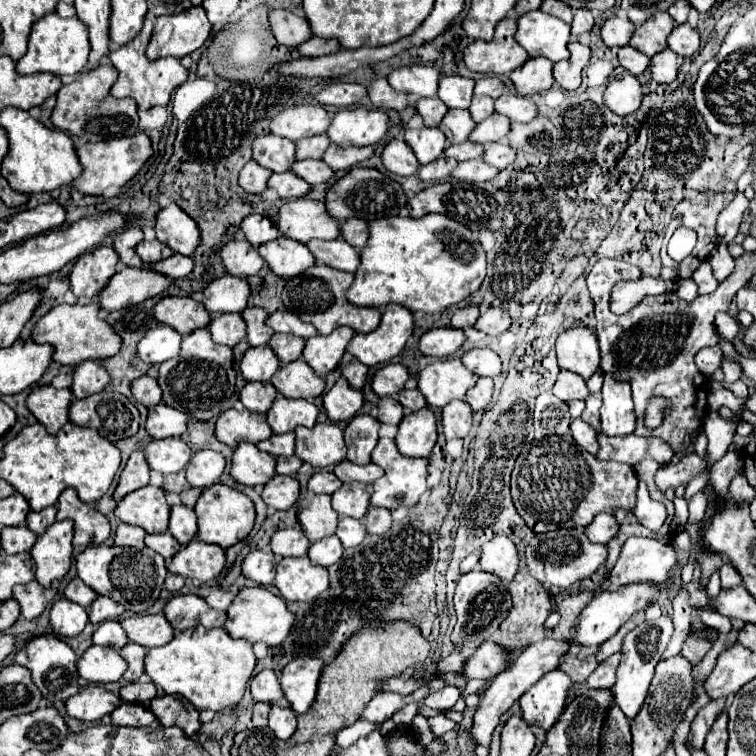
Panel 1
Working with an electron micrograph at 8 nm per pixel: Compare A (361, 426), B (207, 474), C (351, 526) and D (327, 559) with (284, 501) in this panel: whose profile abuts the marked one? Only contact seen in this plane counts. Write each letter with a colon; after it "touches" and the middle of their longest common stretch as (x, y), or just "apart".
A: apart
B: apart
C: apart
D: apart

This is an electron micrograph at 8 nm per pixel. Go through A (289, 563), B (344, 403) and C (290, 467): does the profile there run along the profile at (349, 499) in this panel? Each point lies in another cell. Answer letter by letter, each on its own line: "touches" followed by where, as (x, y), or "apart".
A: apart
B: apart
C: apart

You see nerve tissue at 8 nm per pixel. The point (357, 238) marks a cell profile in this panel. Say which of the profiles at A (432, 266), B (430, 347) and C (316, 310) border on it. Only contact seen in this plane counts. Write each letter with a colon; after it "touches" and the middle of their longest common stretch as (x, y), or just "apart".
A: touches (366, 237)
B: apart
C: apart

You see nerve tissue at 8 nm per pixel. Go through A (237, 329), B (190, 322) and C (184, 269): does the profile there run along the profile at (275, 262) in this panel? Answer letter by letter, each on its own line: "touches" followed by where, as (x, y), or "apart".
A: apart
B: apart
C: apart

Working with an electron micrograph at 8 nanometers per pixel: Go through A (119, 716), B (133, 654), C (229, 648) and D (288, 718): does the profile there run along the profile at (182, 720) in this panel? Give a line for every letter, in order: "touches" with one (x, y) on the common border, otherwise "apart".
A: touches (152, 712)
B: apart
C: touches (185, 699)
D: apart

